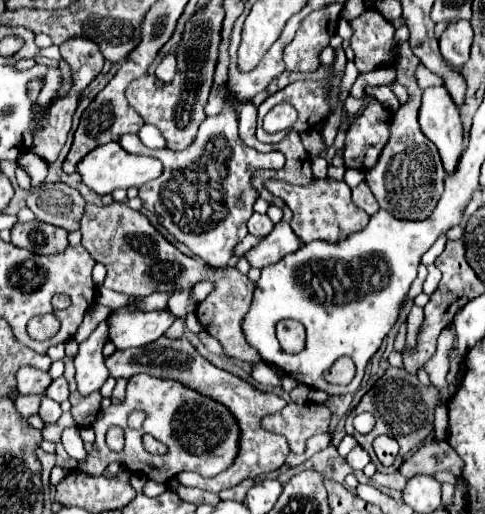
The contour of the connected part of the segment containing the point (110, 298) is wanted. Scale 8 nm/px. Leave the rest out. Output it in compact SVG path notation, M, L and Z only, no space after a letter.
M101 286L101 288L97 288L97 302L99 302L99 304L103 304L103 306L109 306L111 310L125 306L125 304L127 304L127 300L129 300L129 296L125 296L125 294L111 292L111 290L103 288L103 286Z

